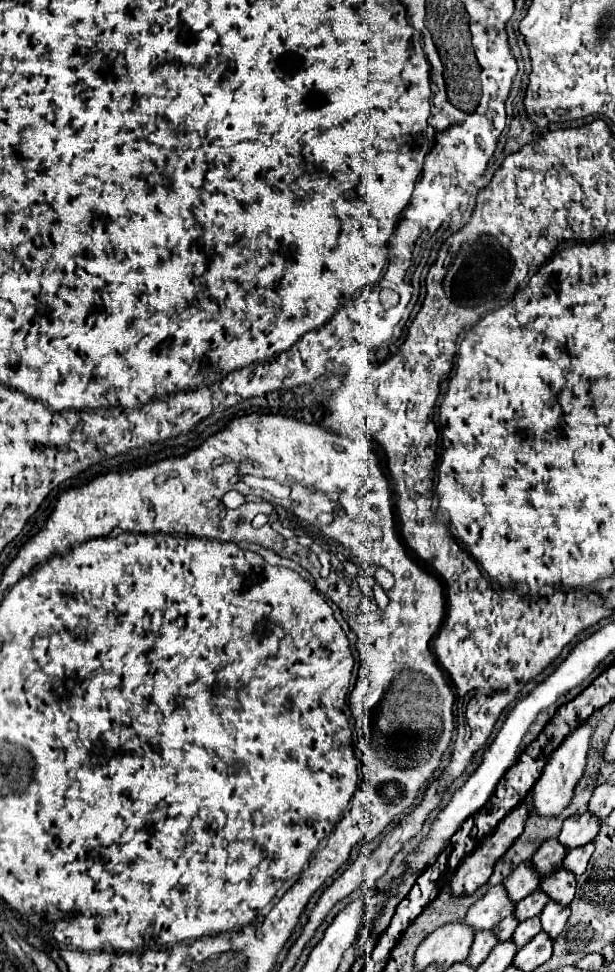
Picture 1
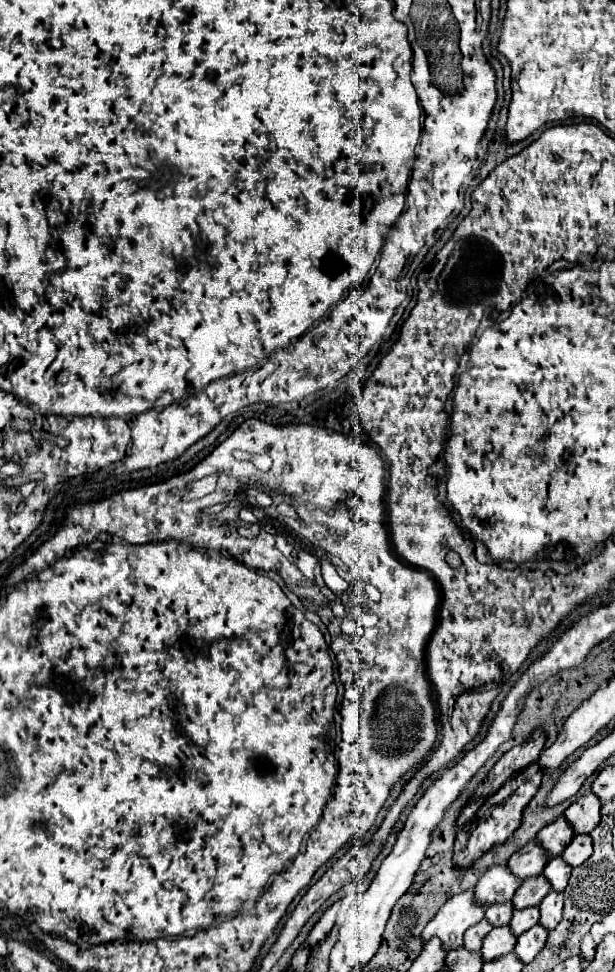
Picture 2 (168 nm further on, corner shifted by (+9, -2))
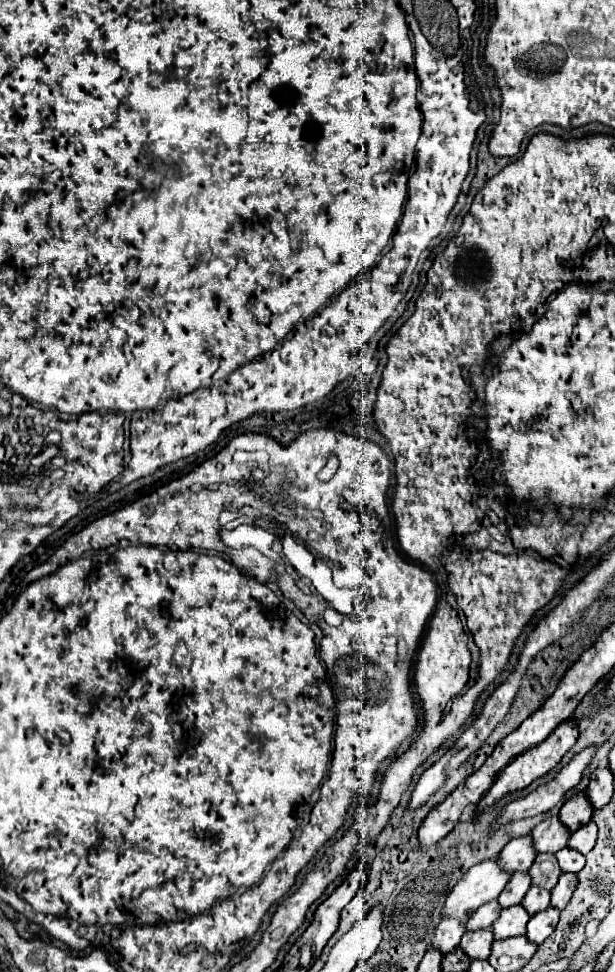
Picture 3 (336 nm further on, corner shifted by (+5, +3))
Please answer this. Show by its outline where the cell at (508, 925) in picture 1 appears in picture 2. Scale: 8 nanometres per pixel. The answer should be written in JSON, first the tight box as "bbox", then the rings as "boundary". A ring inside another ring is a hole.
{"bbox":[486,901,514,927],"boundary":[[[510,901],[508,903],[500,903],[500,905],[496,903],[496,905],[490,905],[486,909],[486,921],[490,925],[494,925],[494,927],[504,927],[504,925],[510,923],[512,913],[514,913],[514,907],[512,907]]]}

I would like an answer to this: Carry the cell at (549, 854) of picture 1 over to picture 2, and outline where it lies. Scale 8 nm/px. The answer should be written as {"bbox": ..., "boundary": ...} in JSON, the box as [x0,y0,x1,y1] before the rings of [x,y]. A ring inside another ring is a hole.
{"bbox":[536,817,574,859],"boundary":[[[558,817],[554,823],[550,823],[538,831],[536,843],[548,853],[550,859],[554,859],[554,857],[562,855],[562,851],[566,849],[566,845],[570,843],[572,837],[574,837],[574,833],[570,831],[570,825],[566,823],[566,819]]]}

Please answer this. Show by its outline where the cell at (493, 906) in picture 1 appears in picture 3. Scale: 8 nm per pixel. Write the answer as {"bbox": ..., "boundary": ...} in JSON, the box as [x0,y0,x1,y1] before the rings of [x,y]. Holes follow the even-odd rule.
{"bbox":[500,834,538,874],"boundary":[[[526,834],[526,836],[510,840],[504,846],[504,850],[500,852],[500,866],[514,874],[518,870],[528,870],[536,856],[538,856],[538,852],[534,848],[532,834]]]}

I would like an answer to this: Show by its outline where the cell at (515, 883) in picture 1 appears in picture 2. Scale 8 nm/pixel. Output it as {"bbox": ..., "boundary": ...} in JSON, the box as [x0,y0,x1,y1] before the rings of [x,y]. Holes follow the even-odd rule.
{"bbox":[508,841,548,881],"boundary":[[[530,841],[526,847],[518,849],[512,859],[508,861],[510,871],[520,879],[526,881],[530,877],[538,877],[542,873],[542,867],[546,867],[548,857],[546,853],[540,851],[542,847],[538,847],[534,841]]]}

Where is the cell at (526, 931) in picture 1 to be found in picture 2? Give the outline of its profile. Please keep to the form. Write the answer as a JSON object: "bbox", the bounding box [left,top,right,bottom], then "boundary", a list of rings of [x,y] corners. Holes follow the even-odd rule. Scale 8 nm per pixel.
{"bbox":[510,907,540,935],"boundary":[[[532,907],[532,909],[526,909],[526,911],[516,911],[512,921],[510,921],[510,929],[512,929],[514,935],[522,935],[524,931],[538,925],[538,919],[540,919],[538,907]]]}

